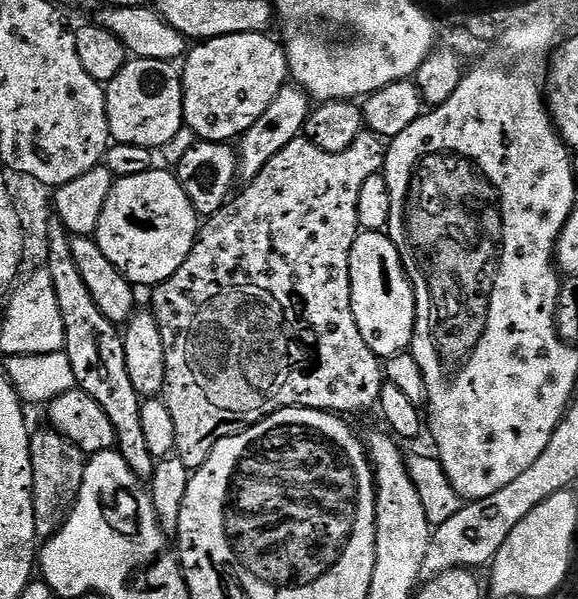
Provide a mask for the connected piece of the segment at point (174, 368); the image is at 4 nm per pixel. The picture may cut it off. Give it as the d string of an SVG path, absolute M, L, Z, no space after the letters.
M368 130L361 132L359 138L355 138L355 142L339 154L327 154L327 150L319 150L319 146L304 138L291 141L279 150L279 154L275 154L275 158L271 158L271 162L267 162L267 166L263 166L263 170L259 170L255 179L244 185L241 196L240 192L234 195L225 207L200 225L197 240L183 266L179 266L171 278L152 289L151 313L158 322L163 350L166 351L163 399L167 410L171 410L171 422L175 422L176 459L183 461L189 469L201 468L211 450L215 450L223 438L239 434L284 408L320 408L323 412L349 414L345 412L365 412L378 403L381 388L387 381L382 361L367 346L367 342L363 342L363 334L359 334L359 326L355 326L355 314L351 310L349 263L351 246L355 246L355 238L361 228L359 190L363 190L363 182L367 182L367 178L378 175L384 169L386 147L384 139Z

